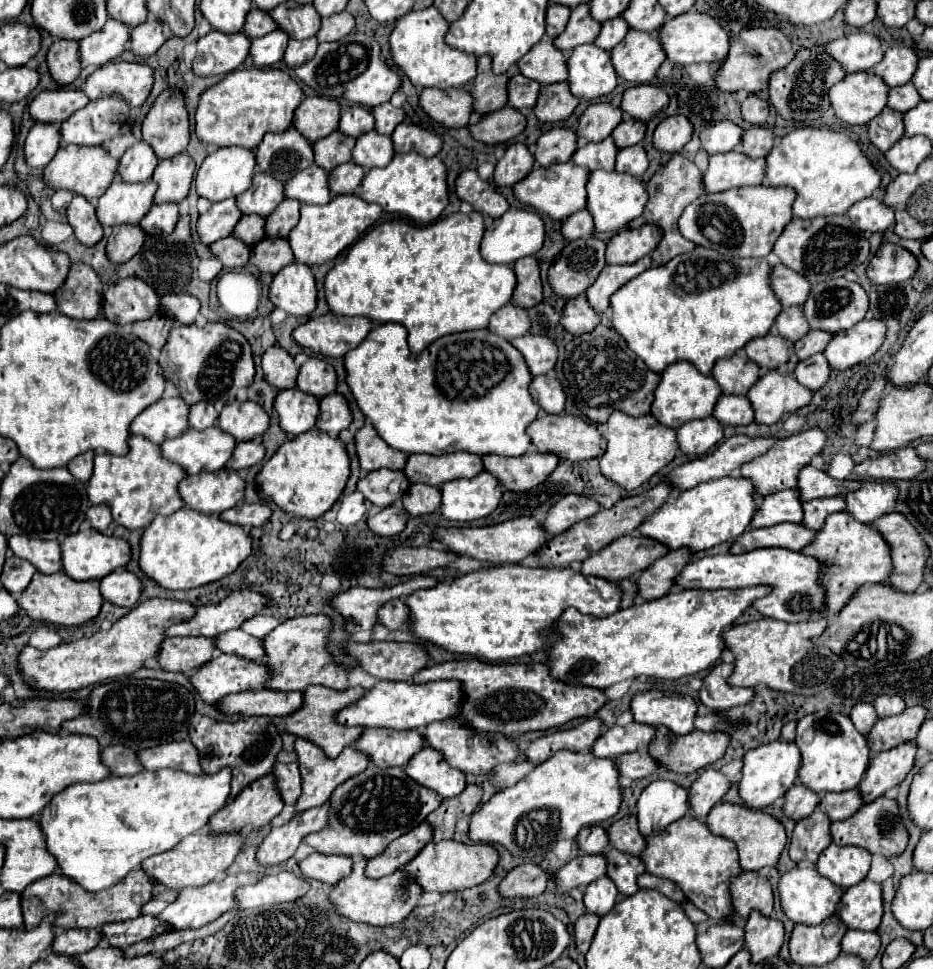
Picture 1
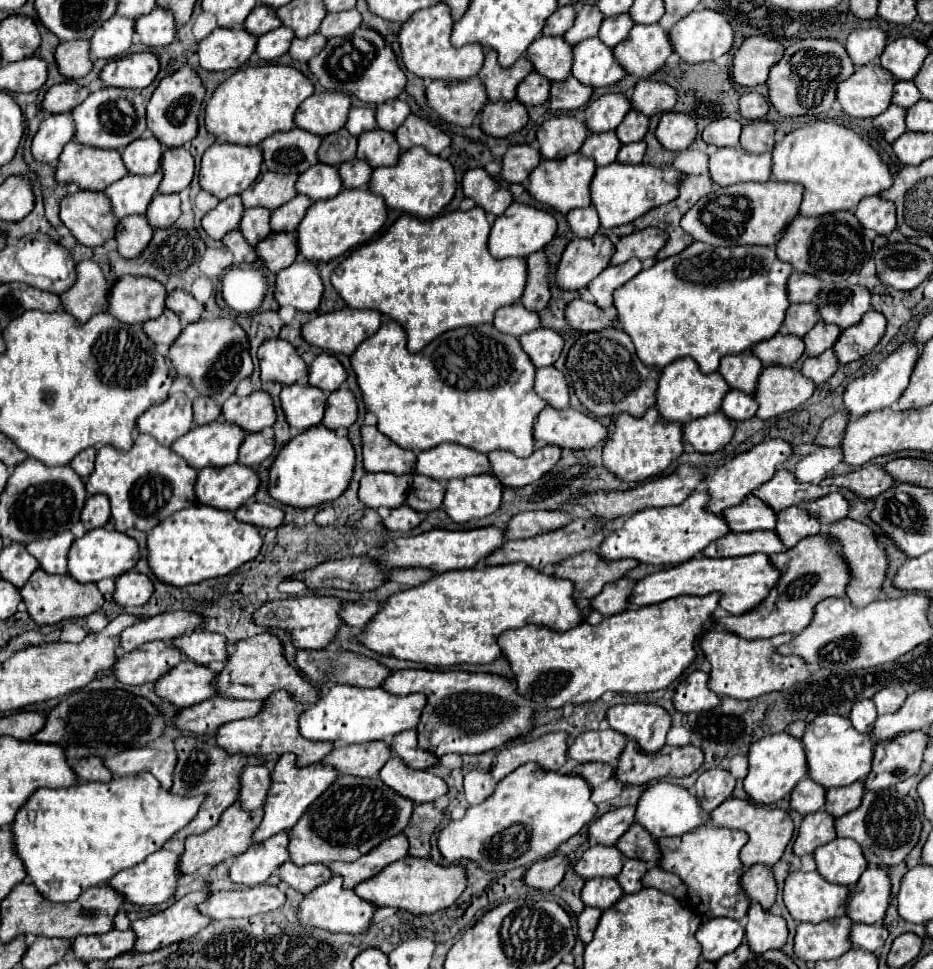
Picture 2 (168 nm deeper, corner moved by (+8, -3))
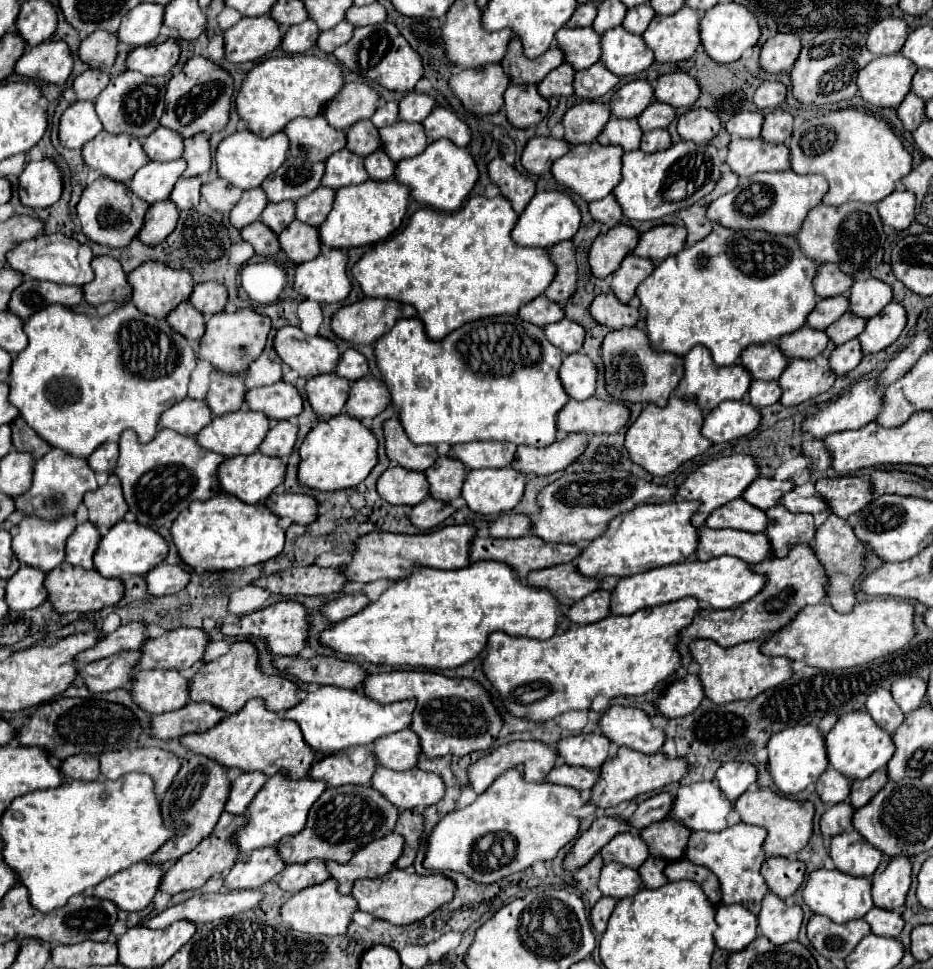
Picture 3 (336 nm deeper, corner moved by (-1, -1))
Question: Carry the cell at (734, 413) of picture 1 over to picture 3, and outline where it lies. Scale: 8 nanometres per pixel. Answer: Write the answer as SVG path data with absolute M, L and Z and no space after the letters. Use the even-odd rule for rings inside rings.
M753 381L749 389L749 401L757 409L773 405L781 399L781 387L777 381Z

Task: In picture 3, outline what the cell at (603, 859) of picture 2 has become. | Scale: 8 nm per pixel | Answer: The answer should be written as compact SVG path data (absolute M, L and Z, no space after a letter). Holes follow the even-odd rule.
M619 833L601 849L601 855L605 863L617 861L631 869L637 869L649 857L649 847L639 833Z

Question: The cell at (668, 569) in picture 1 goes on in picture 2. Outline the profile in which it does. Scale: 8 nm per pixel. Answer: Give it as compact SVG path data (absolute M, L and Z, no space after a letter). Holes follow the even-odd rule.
M622 577L620 581L604 585L602 593L592 599L592 607L598 609L604 615L616 615L620 611L626 611L628 605L628 593L632 593L632 585L636 585L638 579Z

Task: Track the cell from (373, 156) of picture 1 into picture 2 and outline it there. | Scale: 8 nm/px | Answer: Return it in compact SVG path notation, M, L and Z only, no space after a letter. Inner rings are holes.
M372 129L358 137L356 157L364 159L374 169L396 163L398 155L400 155L400 147L394 139L394 133L386 133L382 129Z

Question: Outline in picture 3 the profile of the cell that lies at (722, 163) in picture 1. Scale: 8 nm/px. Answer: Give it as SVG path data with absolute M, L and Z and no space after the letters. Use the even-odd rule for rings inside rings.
M733 139L727 155L729 167L737 175L753 175L759 171L785 171L791 167L789 147L785 143L765 143L757 139Z

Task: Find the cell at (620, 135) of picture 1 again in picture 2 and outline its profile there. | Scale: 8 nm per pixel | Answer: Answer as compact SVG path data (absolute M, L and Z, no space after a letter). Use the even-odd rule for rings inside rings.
M630 111L624 121L616 127L616 135L620 139L620 143L634 143L634 141L642 141L644 135L648 131L648 117L644 117L638 111Z

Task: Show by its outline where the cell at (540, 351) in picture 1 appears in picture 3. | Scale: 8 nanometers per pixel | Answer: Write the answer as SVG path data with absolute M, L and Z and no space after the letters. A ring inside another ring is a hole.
M561 319L557 323L547 325L545 335L555 347L559 347L565 355L569 355L581 349L583 339L585 339L585 329L571 319Z

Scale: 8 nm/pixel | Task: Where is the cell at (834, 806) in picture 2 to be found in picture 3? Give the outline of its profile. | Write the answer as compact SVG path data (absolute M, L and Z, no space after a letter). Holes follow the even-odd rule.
M883 769L883 771L873 773L873 775L871 775L871 777L867 777L867 779L853 781L849 801L853 803L853 807L855 807L855 809L863 807L865 803L869 803L869 801L871 801L871 797L873 797L875 793L879 793L879 791L885 787L885 783L887 783L887 781L889 781L889 777L887 777L887 771L885 771L885 769Z

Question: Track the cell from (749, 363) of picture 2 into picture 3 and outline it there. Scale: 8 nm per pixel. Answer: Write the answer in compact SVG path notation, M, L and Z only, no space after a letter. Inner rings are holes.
M761 343L747 347L741 353L741 363L749 369L753 379L773 381L779 379L787 367L787 357L781 353L777 343Z

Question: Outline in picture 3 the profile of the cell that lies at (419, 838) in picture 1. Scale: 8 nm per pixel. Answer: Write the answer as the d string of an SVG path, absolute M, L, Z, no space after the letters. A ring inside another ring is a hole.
M397 833L385 835L385 839L375 839L373 843L367 843L349 859L349 863L335 863L335 861L325 861L327 871L331 877L339 883L339 889L343 895L349 895L353 889L353 881L357 879L375 879L387 875L395 861L399 859L403 851L403 839Z

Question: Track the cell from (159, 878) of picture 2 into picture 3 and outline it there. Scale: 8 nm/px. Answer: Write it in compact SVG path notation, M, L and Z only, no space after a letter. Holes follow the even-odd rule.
M135 863L129 871L119 871L93 889L93 897L109 899L123 911L145 909L157 893L163 867L151 863Z

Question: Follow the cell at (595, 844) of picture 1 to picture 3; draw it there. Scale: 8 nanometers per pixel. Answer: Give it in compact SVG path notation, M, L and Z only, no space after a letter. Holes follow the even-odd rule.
M657 793L653 797L649 797L647 801L643 801L639 805L639 809L635 811L635 815L629 817L627 821L633 823L633 829L641 831L655 821L665 819L669 815L669 811L673 809L673 799L675 799L673 793Z

